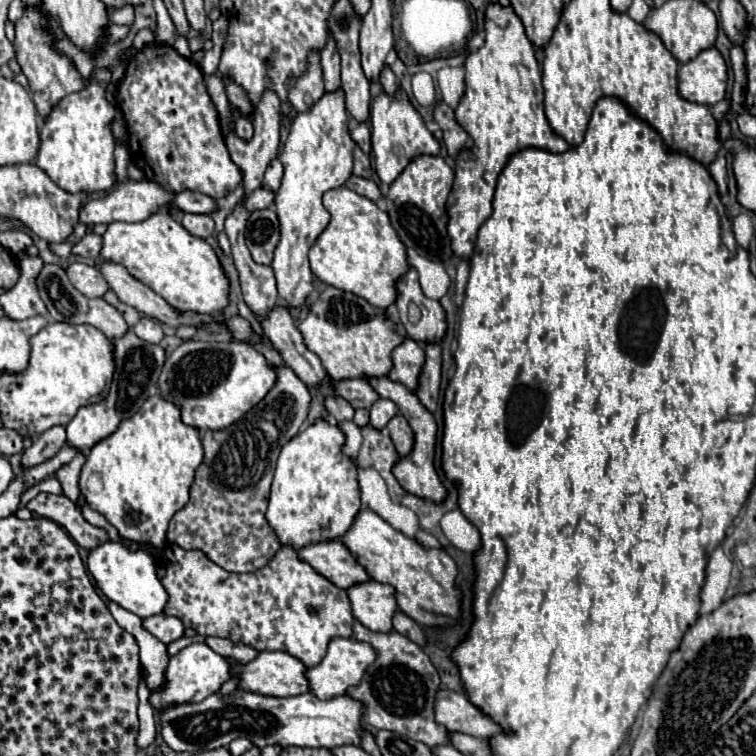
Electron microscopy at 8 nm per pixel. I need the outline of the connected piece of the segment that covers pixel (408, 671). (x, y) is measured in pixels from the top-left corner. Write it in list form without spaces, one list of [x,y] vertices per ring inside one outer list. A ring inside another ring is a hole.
[[[358,620],[352,624],[350,638],[366,642],[376,650],[376,660],[374,664],[370,664],[370,668],[366,668],[360,684],[346,690],[352,700],[358,700],[366,708],[366,712],[362,712],[362,720],[366,720],[366,726],[410,736],[412,740],[424,742],[430,748],[434,748],[436,744],[450,744],[448,730],[436,724],[432,708],[440,678],[422,648],[394,630],[388,634],[372,632]]]

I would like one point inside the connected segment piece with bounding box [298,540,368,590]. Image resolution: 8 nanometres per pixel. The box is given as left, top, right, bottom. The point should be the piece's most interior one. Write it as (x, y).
(331, 558)

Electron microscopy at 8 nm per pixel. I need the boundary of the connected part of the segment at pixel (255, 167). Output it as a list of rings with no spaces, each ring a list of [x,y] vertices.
[[[266,90],[256,106],[256,114],[254,114],[254,136],[252,140],[244,142],[240,140],[234,132],[230,132],[226,136],[226,144],[228,144],[228,150],[230,150],[230,156],[234,160],[234,164],[242,170],[244,174],[244,192],[252,192],[254,188],[260,188],[262,186],[262,176],[268,168],[268,164],[278,156],[278,144],[280,144],[280,136],[278,136],[278,130],[280,130],[280,98],[276,92],[272,90]]]

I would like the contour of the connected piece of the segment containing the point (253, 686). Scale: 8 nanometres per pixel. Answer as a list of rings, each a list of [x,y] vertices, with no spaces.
[[[260,652],[254,660],[246,664],[238,664],[236,660],[230,660],[230,674],[232,678],[238,678],[238,690],[258,692],[262,696],[288,698],[288,696],[298,696],[308,692],[308,682],[304,672],[306,672],[306,666],[298,658],[286,652]]]

